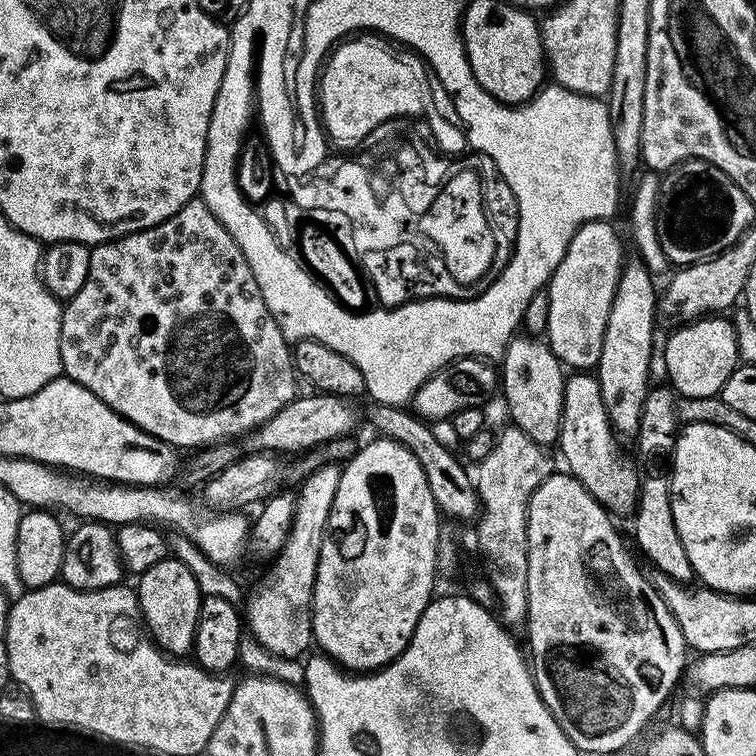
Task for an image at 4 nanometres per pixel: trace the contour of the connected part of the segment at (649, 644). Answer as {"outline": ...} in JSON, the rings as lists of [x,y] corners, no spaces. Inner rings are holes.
{"outline":[[[564,470],[553,471],[550,478],[546,478],[546,482],[542,482],[542,486],[538,486],[538,490],[534,490],[534,494],[530,498],[528,503],[528,619],[526,621],[526,629],[528,628],[528,648],[527,651],[530,653],[530,671],[532,673],[532,679],[536,681],[536,689],[540,692],[540,697],[545,706],[550,710],[550,714],[558,722],[558,726],[566,734],[566,738],[570,738],[570,742],[574,747],[580,749],[581,753],[588,754],[588,752],[616,752],[619,748],[624,748],[648,723],[652,720],[652,715],[659,710],[664,704],[664,699],[671,694],[676,688],[676,683],[679,682],[680,676],[685,675],[686,672],[686,660],[684,664],[684,652],[686,653],[686,645],[684,639],[682,638],[682,630],[678,626],[678,622],[674,618],[672,611],[666,606],[666,602],[658,594],[656,587],[652,585],[651,579],[646,575],[644,577],[644,572],[642,569],[636,565],[637,557],[631,556],[628,553],[628,548],[624,545],[624,540],[622,537],[616,533],[616,528],[614,525],[613,517],[610,515],[608,509],[598,503],[596,499],[586,490],[586,486],[582,486],[582,482],[578,482],[578,478],[569,474]]]}

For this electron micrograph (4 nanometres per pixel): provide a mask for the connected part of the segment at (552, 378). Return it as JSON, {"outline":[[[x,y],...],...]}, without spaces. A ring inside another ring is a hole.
{"outline":[[[517,334],[512,337],[504,351],[498,380],[502,385],[502,396],[508,403],[508,416],[511,423],[522,434],[534,442],[552,446],[560,439],[560,423],[564,409],[565,369],[543,339],[535,335]]]}

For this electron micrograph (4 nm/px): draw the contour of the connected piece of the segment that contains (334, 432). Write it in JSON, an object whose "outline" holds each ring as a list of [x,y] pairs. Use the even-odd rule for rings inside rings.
{"outline":[[[327,394],[297,395],[274,418],[260,425],[255,432],[247,437],[251,451],[256,454],[281,454],[280,452],[296,452],[303,454],[309,450],[319,449],[320,445],[337,440],[342,436],[352,436],[356,428],[358,412],[351,408],[349,401],[343,396]]]}

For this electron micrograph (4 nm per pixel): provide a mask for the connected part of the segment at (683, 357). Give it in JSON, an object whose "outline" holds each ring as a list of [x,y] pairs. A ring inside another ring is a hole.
{"outline":[[[720,314],[701,316],[700,319],[684,322],[664,344],[664,368],[668,371],[667,383],[677,397],[683,399],[710,398],[719,396],[726,378],[741,363],[736,325]]]}

